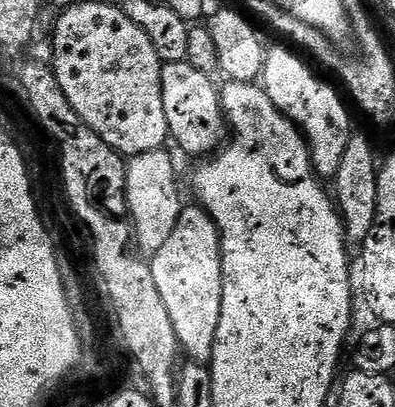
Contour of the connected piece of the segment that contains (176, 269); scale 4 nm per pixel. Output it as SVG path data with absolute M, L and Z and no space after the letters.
M201 205L193 206L183 206L176 229L172 229L168 241L153 252L149 264L156 290L172 320L172 329L176 329L181 354L187 360L206 365L216 345L216 325L220 325L222 238L210 214Z

